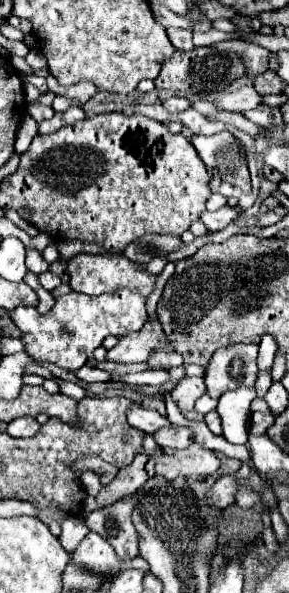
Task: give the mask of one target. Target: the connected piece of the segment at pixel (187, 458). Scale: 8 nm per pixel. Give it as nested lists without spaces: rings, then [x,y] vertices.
[[[191,444],[187,450],[155,450],[155,474],[167,480],[175,480],[177,476],[207,476],[217,472],[219,458],[213,450],[207,450],[199,444]]]

